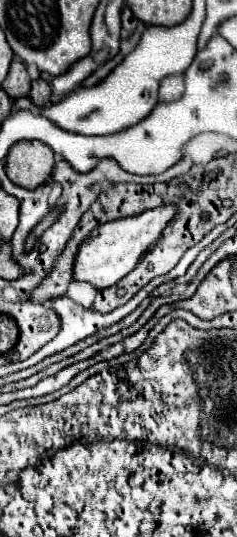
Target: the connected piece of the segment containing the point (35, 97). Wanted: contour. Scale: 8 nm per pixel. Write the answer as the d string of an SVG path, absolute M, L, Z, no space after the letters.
M43 78L33 80L29 96L31 96L31 100L33 100L35 106L39 106L39 108L45 106L49 102L49 98L51 98L51 86L49 86L49 82L45 82Z

